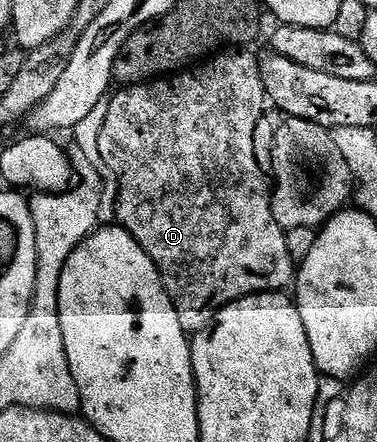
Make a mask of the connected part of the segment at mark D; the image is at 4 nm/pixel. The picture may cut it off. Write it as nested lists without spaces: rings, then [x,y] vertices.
[[[221,50],[179,74],[169,74],[143,84],[121,87],[120,93],[108,100],[106,122],[102,122],[102,134],[94,140],[97,152],[95,155],[104,159],[103,167],[108,167],[116,175],[116,184],[120,187],[120,197],[116,200],[119,227],[125,228],[154,262],[164,283],[164,289],[174,302],[174,310],[178,310],[178,322],[182,322],[182,330],[186,334],[202,331],[218,314],[218,310],[222,310],[227,304],[247,296],[257,296],[259,292],[279,292],[287,289],[287,284],[291,280],[293,283],[298,276],[298,264],[292,255],[287,231],[281,228],[274,218],[273,189],[268,188],[268,180],[264,177],[265,169],[258,162],[258,158],[254,158],[254,126],[258,126],[258,122],[266,114],[266,97],[257,53],[248,51],[252,50]]]

